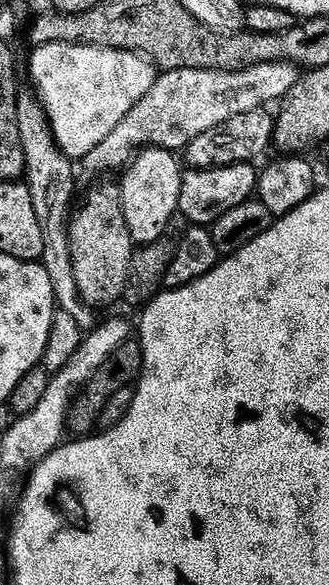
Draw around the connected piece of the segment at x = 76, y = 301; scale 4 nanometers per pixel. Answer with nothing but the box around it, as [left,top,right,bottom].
[19,119,99,332]

